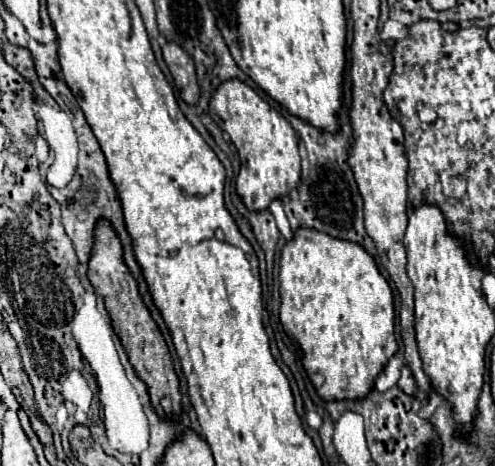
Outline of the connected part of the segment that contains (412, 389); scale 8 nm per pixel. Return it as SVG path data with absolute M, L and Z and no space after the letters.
M403 366L403 370L401 370L401 378L399 378L397 386L399 386L405 394L409 394L409 396L415 396L415 394L417 394L417 384L415 384L415 378L413 378L409 366Z

